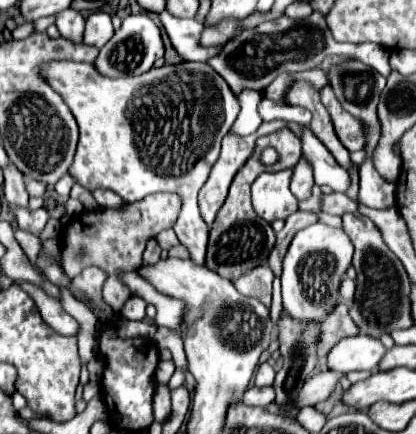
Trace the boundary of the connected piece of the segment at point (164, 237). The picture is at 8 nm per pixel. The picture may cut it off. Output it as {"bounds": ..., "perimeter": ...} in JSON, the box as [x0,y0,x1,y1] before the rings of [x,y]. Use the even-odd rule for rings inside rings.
{"bounds":[156,229,178,251],"perimeter":[[[166,229],[166,231],[158,233],[158,235],[156,235],[156,241],[158,241],[158,245],[162,247],[162,251],[168,251],[170,247],[178,245],[178,237],[174,235],[174,231],[172,231],[172,229]]]}

